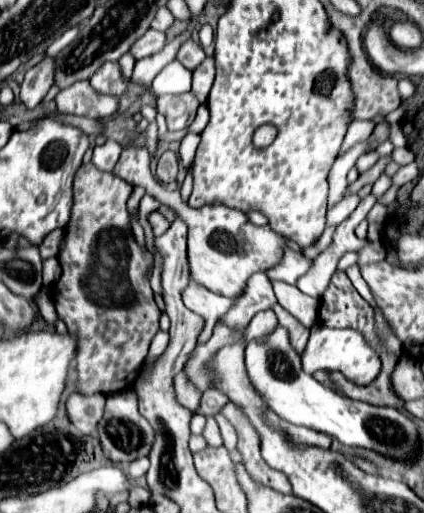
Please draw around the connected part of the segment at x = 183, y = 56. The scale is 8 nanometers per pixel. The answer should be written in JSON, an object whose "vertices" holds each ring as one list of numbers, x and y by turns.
{"vertices":[[187,40,187,42,179,48,179,54,177,54,177,60,179,60,185,68,189,68,189,70,195,70,199,64,203,64,205,58,207,58,205,50,203,50,199,44,195,44,193,40]]}

